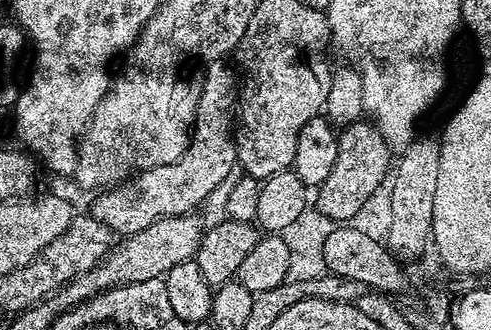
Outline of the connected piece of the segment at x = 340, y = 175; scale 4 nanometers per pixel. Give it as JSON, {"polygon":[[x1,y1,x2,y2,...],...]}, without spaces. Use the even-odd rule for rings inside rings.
{"polygon":[[363,122,346,124,338,132,337,161,333,164,333,173,329,173,329,177,325,177,325,181,317,188,319,211,327,219,350,221,357,209,371,196,373,189,380,184,387,171,392,170,393,155,391,159,391,151,387,148,390,147,388,140,383,138,374,122]]}

